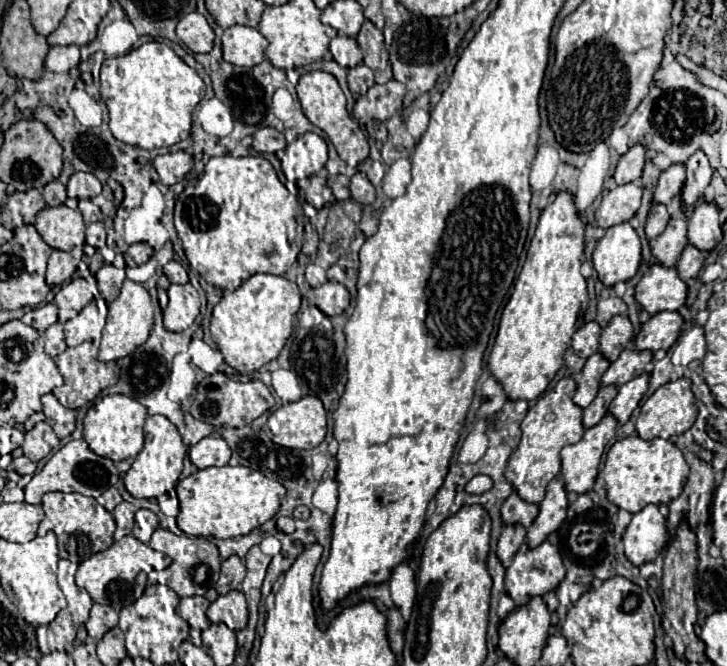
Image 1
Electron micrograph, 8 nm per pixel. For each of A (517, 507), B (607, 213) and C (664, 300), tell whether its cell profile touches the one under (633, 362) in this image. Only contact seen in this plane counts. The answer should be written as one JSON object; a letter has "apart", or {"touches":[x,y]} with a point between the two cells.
{"A":"apart","B":"apart","C":"apart"}

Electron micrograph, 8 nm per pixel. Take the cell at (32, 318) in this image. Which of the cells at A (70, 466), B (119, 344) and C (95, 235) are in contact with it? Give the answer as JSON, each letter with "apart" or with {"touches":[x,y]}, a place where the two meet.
{"A":"apart","B":"apart","C":"apart"}

